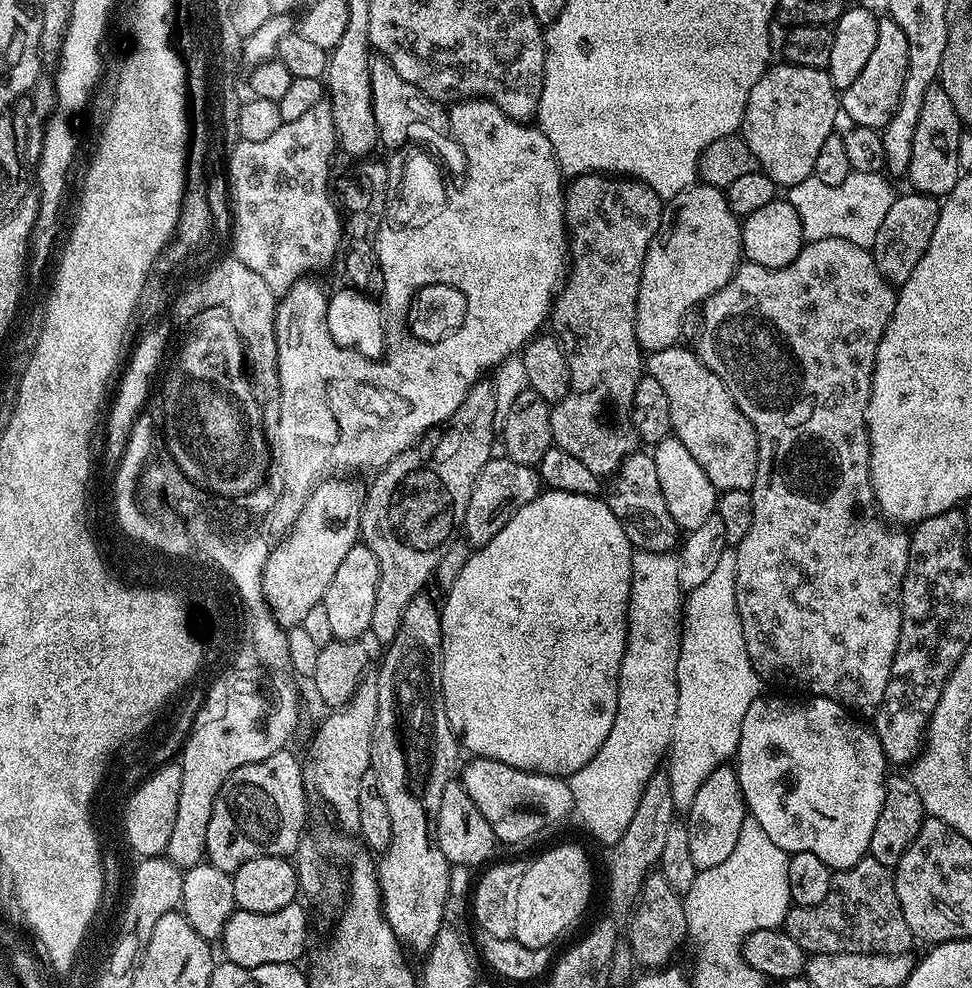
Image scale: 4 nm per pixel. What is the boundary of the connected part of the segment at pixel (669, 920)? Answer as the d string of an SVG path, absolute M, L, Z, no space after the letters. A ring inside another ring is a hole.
M649 874L644 879L644 884L638 889L639 896L635 901L635 905L630 913L630 921L628 924L628 941L627 947L631 949L633 961L637 965L640 964L644 970L660 970L665 966L671 965L672 955L680 948L680 943L685 943L688 935L688 927L686 926L686 910L681 893L674 890L674 886L670 886L670 882L666 882L666 878L659 874Z

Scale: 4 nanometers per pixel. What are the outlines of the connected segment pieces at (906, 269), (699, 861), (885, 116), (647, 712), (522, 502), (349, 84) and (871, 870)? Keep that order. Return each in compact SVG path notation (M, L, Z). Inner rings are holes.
M908 190L905 196L897 195L893 199L890 210L886 210L886 218L882 218L882 226L878 226L878 238L874 238L870 249L885 280L896 286L908 281L922 254L926 254L930 238L934 238L934 226L938 226L941 207L937 197L915 190Z
M720 765L707 776L706 781L698 788L686 816L688 816L686 827L690 838L690 860L696 870L704 871L724 862L734 850L748 816L740 779L737 778L731 765Z
M890 18L881 19L878 23L878 42L874 42L874 50L870 53L870 59L866 66L862 66L862 74L850 82L848 88L843 89L840 102L838 104L844 107L846 115L852 119L851 123L857 128L875 128L884 129L890 122L894 110L898 110L898 102L902 98L902 82L906 82L906 70L908 69L908 43L906 34L902 34L902 26Z
M635 551L632 557L632 585L628 599L628 635L632 644L626 642L628 660L622 658L620 667L620 685L618 686L618 710L614 718L614 726L610 734L606 734L606 742L598 746L594 758L582 770L567 777L572 791L572 806L575 815L580 815L582 823L596 840L605 846L611 846L622 838L626 826L630 826L630 818L634 818L634 810L638 810L638 802L648 784L648 779L661 767L672 742L672 731L678 710L678 686L676 685L676 667L680 657L681 601L675 600L678 585L676 560L658 552Z
M513 458L491 459L486 466L480 468L474 486L466 494L462 505L464 511L464 532L472 543L473 549L486 546L506 522L522 506L526 506L539 496L542 491L542 481L539 471L531 463L521 462ZM532 467L532 468L531 468Z
M338 42L338 46L329 53L328 66L324 75L326 98L331 110L331 118L335 124L337 147L341 153L346 152L355 158L369 155L379 139L377 123L374 122L372 95L370 94L369 66L371 64L372 47L370 42Z
M867 855L854 866L837 871L830 882L830 894L818 902L818 906L792 906L784 915L783 931L798 942L808 954L850 954L851 952L882 952L885 956L893 956L899 952L913 951L914 937L910 926L906 926L906 918L902 914L902 906L896 893L896 878L893 869L882 866L872 856Z

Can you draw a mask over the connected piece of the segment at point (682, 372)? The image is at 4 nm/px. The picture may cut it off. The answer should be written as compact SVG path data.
M679 348L667 352L653 352L650 356L651 363L652 360L656 363L652 369L650 368L650 375L662 386L669 399L671 431L678 443L686 446L688 455L694 458L694 462L698 462L698 466L702 466L711 487L721 493L730 490L749 491L756 477L756 467L758 466L758 438L754 426L746 418L746 414L742 414L742 410L738 410L730 390L726 390L726 386L720 381L718 374L710 371L707 364L700 361L700 357L696 355L695 351L688 349L687 352L686 349Z

